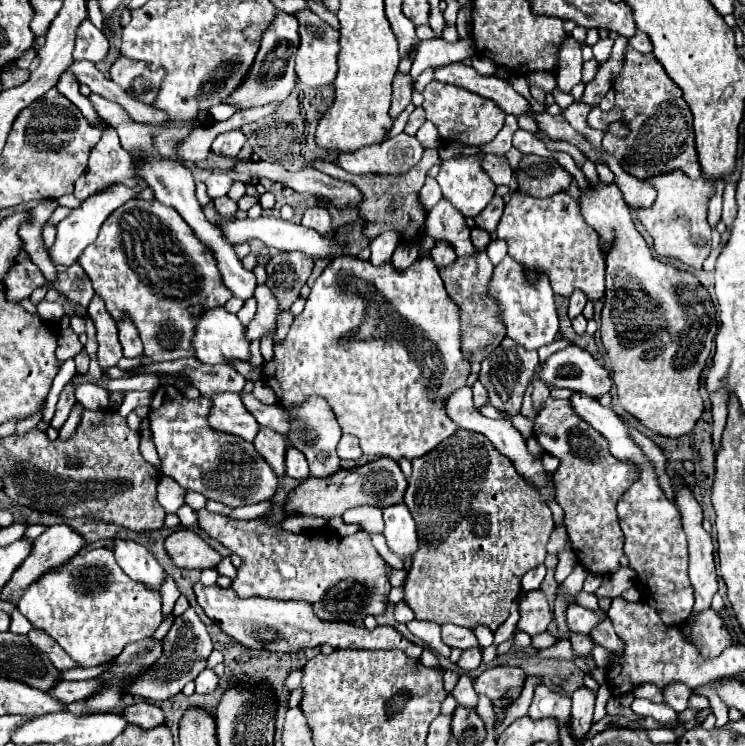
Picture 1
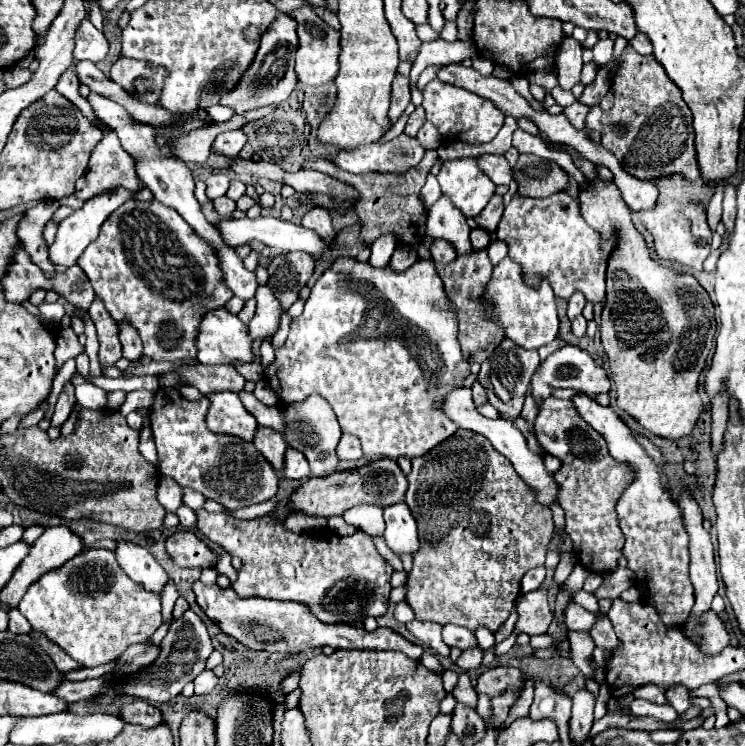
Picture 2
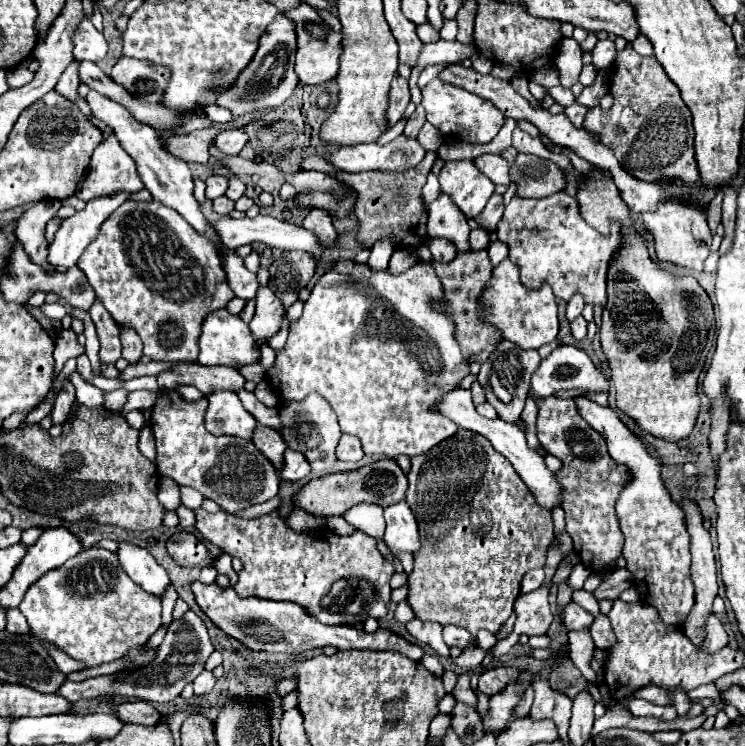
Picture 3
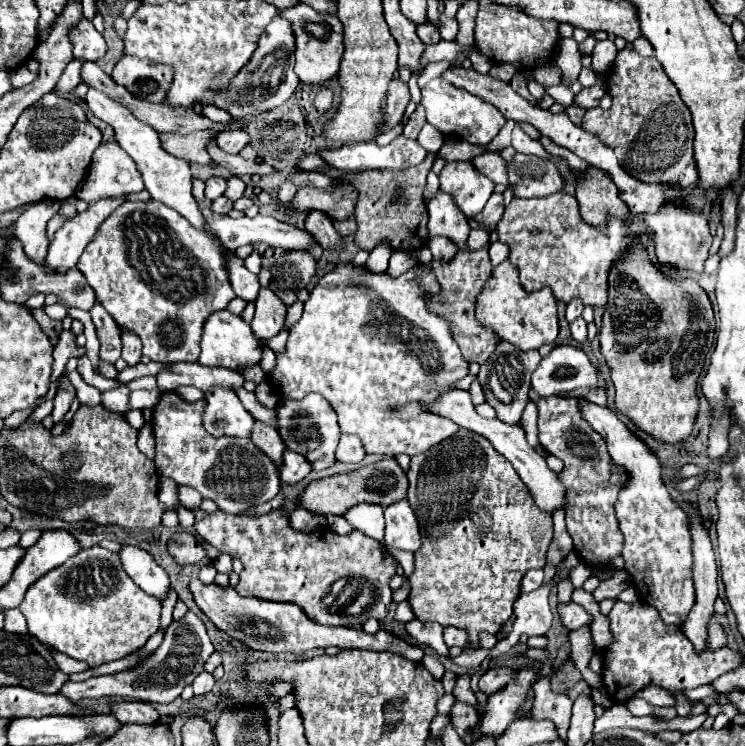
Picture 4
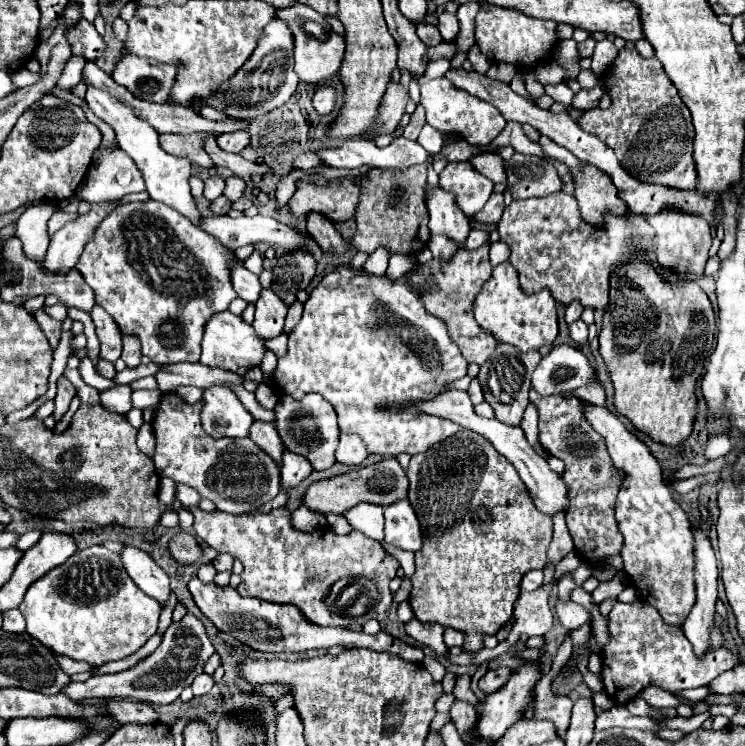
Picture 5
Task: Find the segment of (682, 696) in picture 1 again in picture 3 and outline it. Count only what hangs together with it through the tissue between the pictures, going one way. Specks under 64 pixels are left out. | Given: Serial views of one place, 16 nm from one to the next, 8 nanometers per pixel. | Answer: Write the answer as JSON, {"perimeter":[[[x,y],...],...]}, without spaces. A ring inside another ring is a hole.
{"perimeter":[[[678,688],[678,690],[672,690],[672,692],[668,692],[670,694],[670,698],[674,700],[674,708],[676,708],[676,712],[678,712],[678,716],[686,716],[688,714],[688,710],[690,710],[690,700],[688,700],[688,696],[686,696],[686,690],[682,690],[682,688]]]}

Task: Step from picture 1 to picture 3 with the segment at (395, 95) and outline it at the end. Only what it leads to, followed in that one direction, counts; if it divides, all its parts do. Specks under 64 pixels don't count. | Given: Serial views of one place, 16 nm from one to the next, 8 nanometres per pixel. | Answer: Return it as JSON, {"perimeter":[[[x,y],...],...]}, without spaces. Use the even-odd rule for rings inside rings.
{"perimeter":[[[400,76],[396,80],[392,80],[390,84],[390,92],[388,92],[388,110],[386,110],[386,120],[388,120],[388,128],[392,128],[402,116],[404,110],[410,102],[410,90],[408,90],[408,82],[402,80]]]}

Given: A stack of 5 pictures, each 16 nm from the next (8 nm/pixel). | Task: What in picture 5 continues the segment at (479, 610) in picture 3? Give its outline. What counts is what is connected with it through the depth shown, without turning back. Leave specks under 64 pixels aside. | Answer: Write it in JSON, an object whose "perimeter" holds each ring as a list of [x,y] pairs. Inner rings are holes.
{"perimeter":[[[462,430],[434,444],[424,454],[412,456],[406,476],[410,480],[408,498],[424,530],[424,546],[416,554],[416,572],[412,576],[410,606],[414,616],[420,622],[438,622],[444,628],[464,632],[464,652],[478,652],[484,648],[482,636],[496,634],[512,618],[522,576],[546,566],[546,550],[552,542],[552,520],[536,512],[518,472],[478,432]]]}

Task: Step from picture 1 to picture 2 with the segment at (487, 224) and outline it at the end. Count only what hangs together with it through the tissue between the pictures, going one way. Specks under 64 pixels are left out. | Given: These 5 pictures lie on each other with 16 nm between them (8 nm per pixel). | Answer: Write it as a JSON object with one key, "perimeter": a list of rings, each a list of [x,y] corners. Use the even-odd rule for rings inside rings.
{"perimeter":[[[492,196],[492,204],[488,204],[488,208],[484,208],[484,212],[480,212],[480,216],[476,216],[476,224],[488,232],[494,232],[500,218],[504,212],[504,204],[502,204],[502,196]]]}

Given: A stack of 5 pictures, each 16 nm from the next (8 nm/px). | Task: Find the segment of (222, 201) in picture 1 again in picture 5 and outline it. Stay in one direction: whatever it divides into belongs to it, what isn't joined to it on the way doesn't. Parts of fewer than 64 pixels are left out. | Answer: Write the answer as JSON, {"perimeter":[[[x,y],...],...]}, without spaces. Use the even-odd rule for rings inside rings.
{"perimeter":[[[220,196],[210,204],[210,210],[218,215],[225,215],[232,207],[232,202],[225,196]]]}

